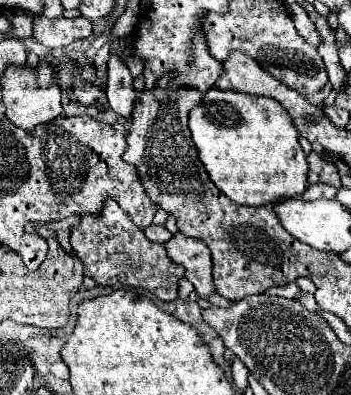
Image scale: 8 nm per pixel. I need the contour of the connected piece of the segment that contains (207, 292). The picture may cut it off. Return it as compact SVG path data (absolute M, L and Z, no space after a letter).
M177 232L165 244L165 248L167 248L169 258L175 264L185 268L185 278L195 286L195 292L201 298L215 294L215 286L213 286L213 278L211 278L213 262L211 262L211 252L209 252L207 244Z

